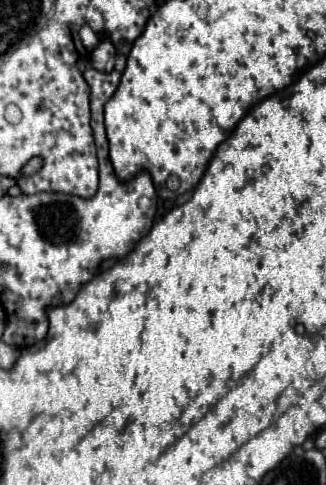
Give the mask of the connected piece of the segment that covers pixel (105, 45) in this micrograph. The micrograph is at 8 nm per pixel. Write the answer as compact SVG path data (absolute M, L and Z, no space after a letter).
M105 40L91 52L91 66L99 72L111 72L113 64L115 64L115 50L113 44Z

